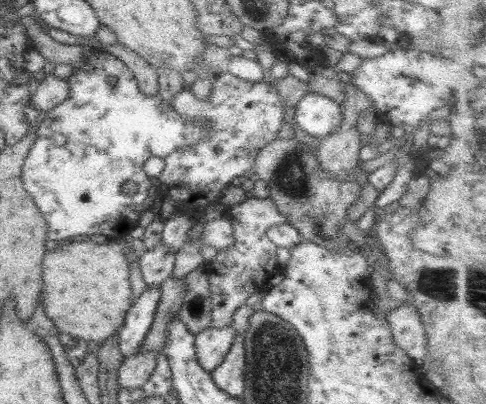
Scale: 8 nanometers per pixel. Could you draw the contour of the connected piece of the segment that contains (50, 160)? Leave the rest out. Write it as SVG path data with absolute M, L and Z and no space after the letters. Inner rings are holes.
M103 50L99 53L87 53L84 59L85 64L91 64L91 69L85 71L79 67L74 69L73 75L67 80L67 84L71 85L71 93L69 97L63 103L59 103L57 107L49 110L44 116L41 122L37 125L35 131L37 137L35 138L34 144L31 146L29 153L26 155L24 166L22 167L23 172L23 188L27 191L27 194L31 196L33 203L43 213L45 221L47 221L48 239L63 243L65 241L73 239L86 238L89 235L105 235L111 241L115 239L124 238L134 227L138 226L139 217L144 212L143 201L148 197L148 190L155 184L155 181L148 177L143 170L143 164L149 157L161 157L166 158L170 153L174 151L184 149L188 145L197 145L202 139L208 137L208 133L199 127L199 125L191 125L187 123L179 113L175 112L170 105L165 105L161 100L162 97L157 94L155 96L147 96L141 93L138 87L137 81L134 79L133 73L125 67L123 61L119 61L117 57L104 52ZM109 77L115 77L117 83L111 85L109 83ZM132 181L137 184L137 193L135 195L125 195L121 188L125 182Z

